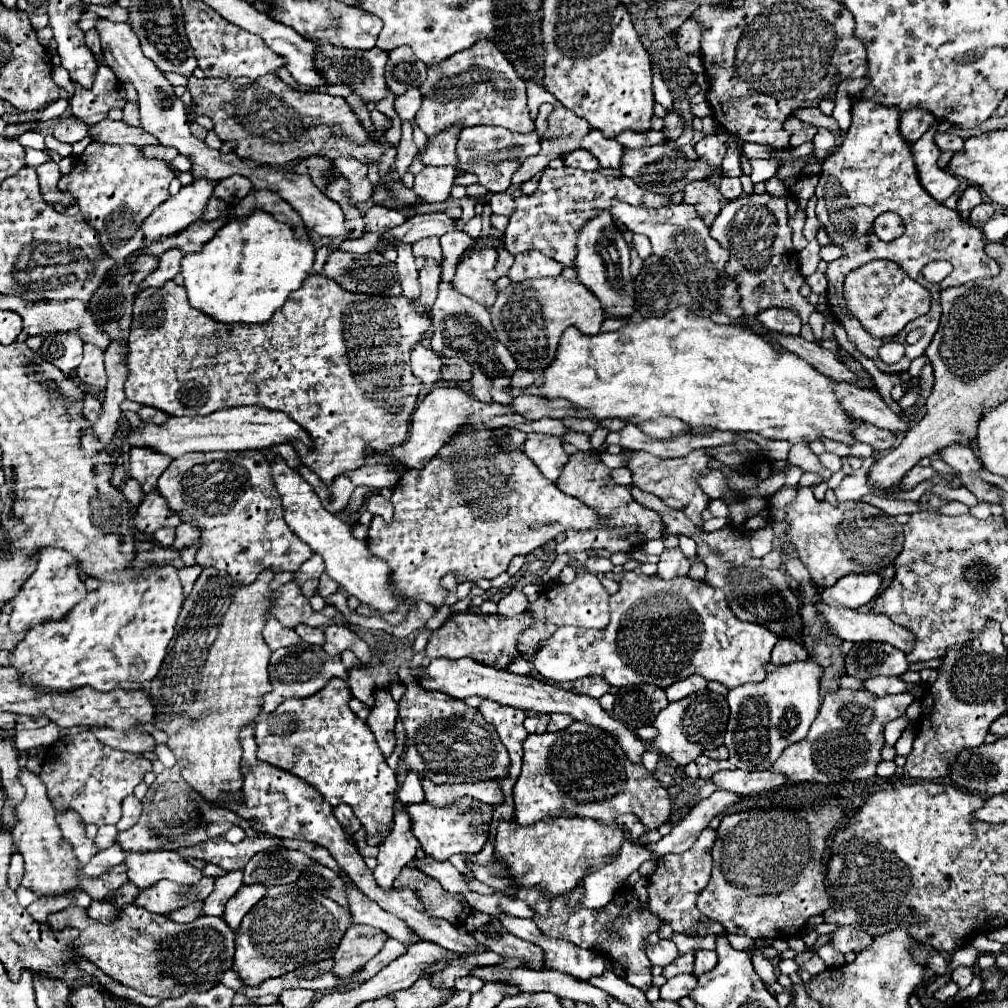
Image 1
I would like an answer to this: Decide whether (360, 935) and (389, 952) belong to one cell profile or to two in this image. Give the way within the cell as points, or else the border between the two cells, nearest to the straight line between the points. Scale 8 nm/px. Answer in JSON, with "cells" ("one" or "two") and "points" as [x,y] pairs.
{"cells":"two","points":[[343,983],[354,980],[355,975],[360,973],[360,970],[363,970],[364,966],[382,950],[389,937]]}

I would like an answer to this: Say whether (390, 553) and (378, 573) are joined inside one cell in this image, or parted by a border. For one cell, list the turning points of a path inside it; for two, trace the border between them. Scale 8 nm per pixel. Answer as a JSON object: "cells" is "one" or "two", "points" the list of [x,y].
{"cells":"two","points":[[397,594],[389,587],[390,569],[388,564],[384,560],[372,556],[372,553],[369,553],[366,541]]}

